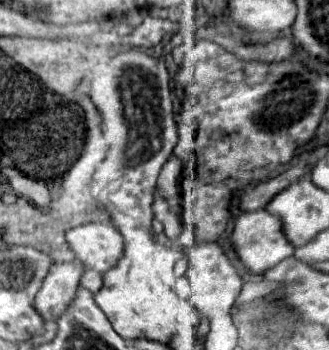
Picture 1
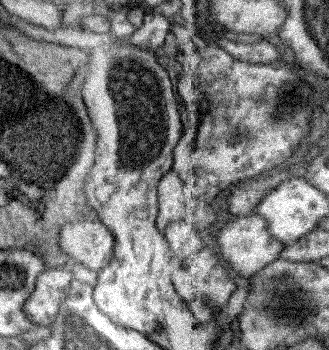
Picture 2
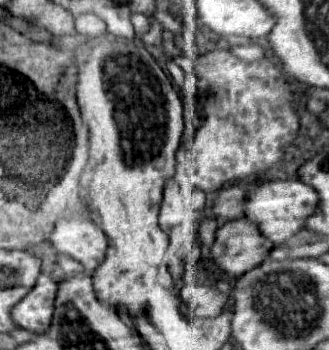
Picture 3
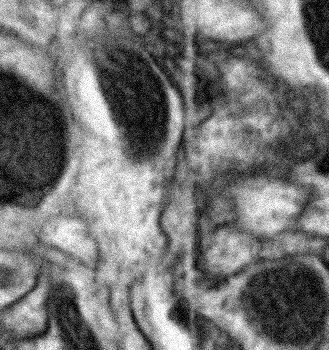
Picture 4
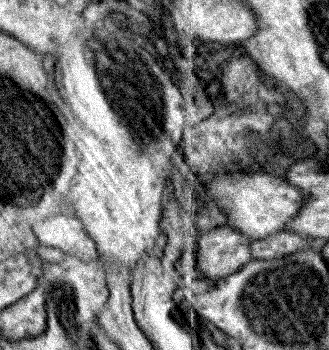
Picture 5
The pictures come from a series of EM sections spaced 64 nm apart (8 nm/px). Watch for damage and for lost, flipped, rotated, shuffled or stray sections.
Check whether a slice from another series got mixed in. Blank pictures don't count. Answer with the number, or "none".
none

